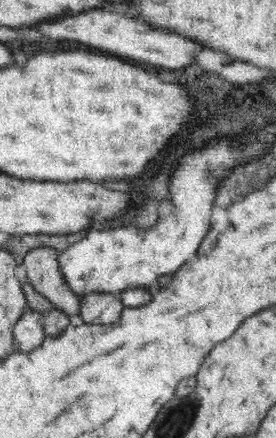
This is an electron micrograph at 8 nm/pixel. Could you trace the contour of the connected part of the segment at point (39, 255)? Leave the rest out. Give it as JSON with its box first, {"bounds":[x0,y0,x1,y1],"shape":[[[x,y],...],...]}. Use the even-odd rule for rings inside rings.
{"bounds":[23,247,80,318],"shape":[[[52,247],[30,249],[23,258],[26,277],[54,307],[64,311],[68,318],[74,317],[79,315],[80,297],[70,290],[68,282],[64,280],[58,257]]]}

